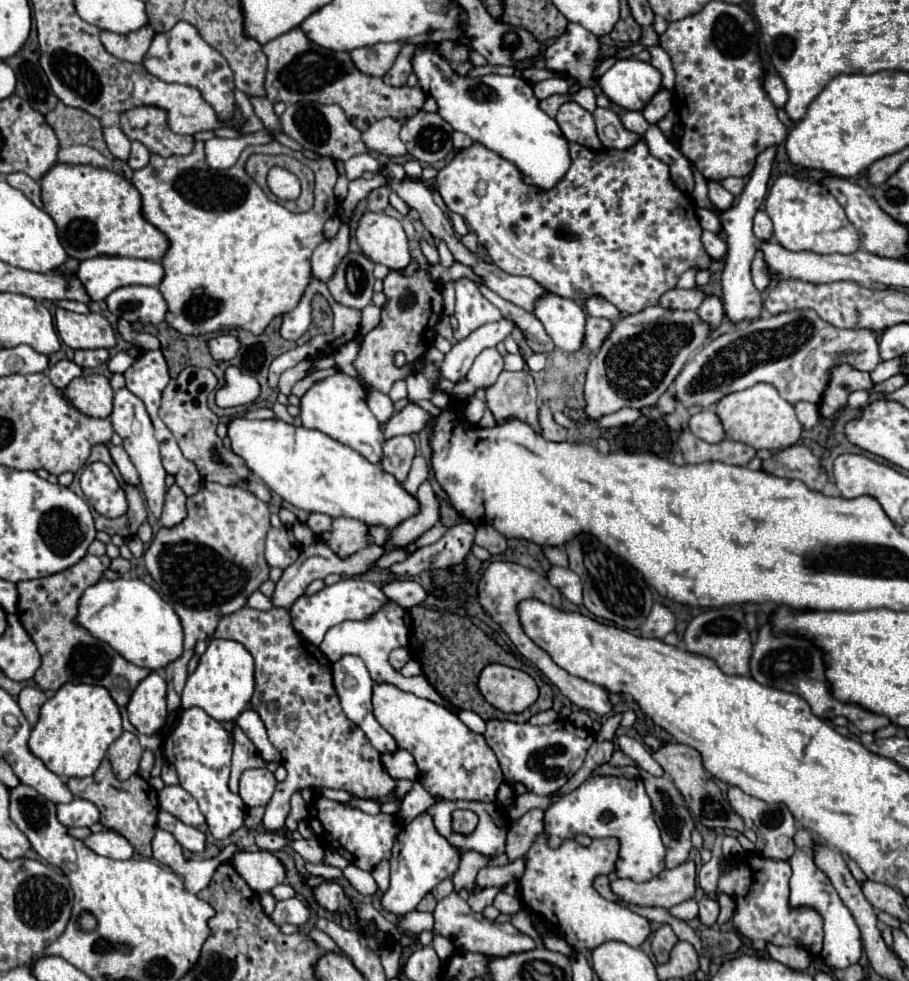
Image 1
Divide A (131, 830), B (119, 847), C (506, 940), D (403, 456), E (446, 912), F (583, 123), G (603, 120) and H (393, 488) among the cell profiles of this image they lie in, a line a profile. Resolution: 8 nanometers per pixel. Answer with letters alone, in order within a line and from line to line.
A
B
C E
D
F
G
H

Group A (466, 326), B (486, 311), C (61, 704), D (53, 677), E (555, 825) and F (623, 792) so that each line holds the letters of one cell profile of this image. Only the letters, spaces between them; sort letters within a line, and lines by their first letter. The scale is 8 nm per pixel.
A B
C
D
E F

